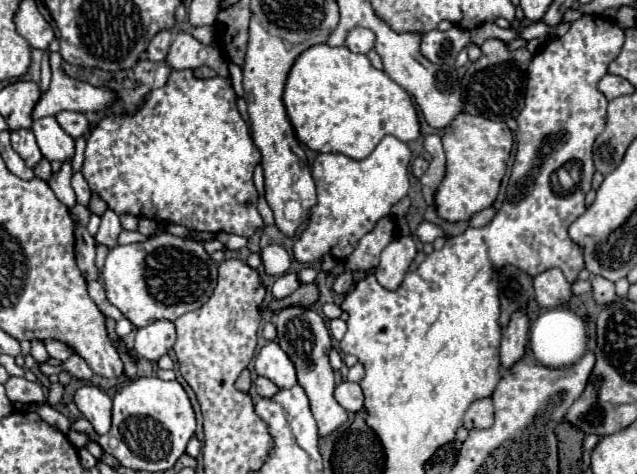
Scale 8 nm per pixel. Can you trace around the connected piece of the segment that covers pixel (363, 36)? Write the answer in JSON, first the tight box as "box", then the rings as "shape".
{"box":[346,27,376,53],"shape":[[[356,27],[348,33],[346,47],[350,47],[350,51],[354,53],[368,53],[370,49],[374,49],[374,41],[376,41],[376,35],[370,29]]]}

